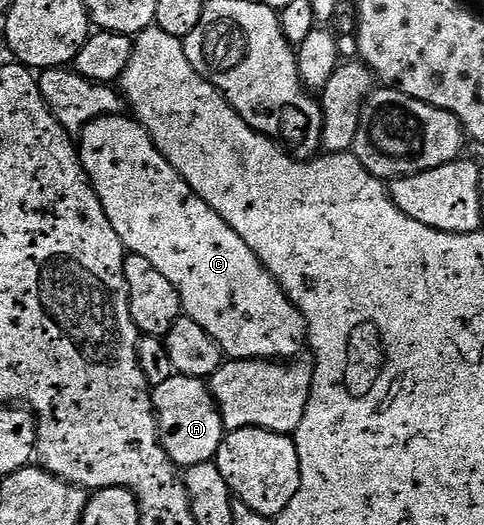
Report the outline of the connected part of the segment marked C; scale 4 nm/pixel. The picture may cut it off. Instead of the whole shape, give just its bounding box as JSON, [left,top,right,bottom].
[77,113,307,359]

